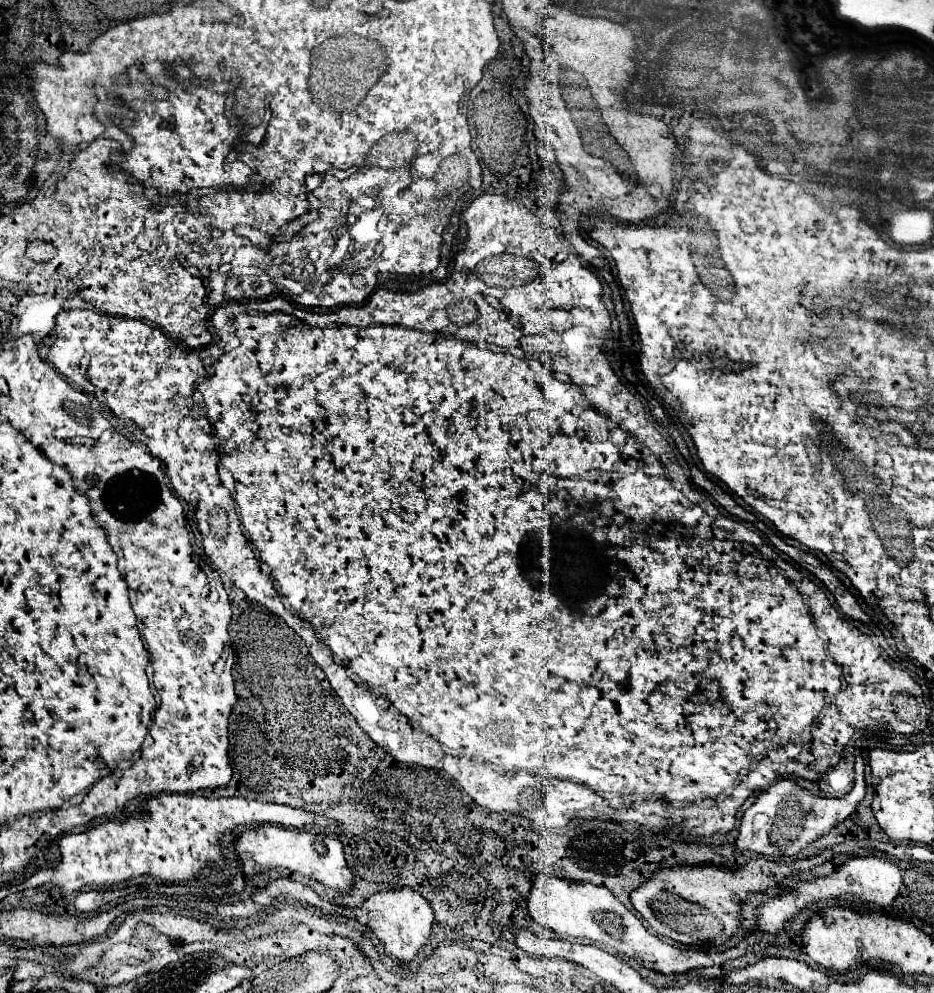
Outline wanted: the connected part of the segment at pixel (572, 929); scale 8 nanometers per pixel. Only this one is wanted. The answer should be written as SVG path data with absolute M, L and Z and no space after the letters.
M542 868L530 886L528 892L528 914L534 922L534 930L528 930L538 936L545 938L545 932L556 932L560 938L586 938L596 944L604 944L604 948L614 948L616 954L624 954L624 960L628 958L632 964L642 964L644 968L662 972L662 974L686 974L692 968L702 968L702 966L714 966L712 958L708 952L700 950L686 950L686 948L676 948L666 942L662 942L658 936L650 934L644 924L604 886L594 886L590 882L570 882L564 878L552 878L552 872Z

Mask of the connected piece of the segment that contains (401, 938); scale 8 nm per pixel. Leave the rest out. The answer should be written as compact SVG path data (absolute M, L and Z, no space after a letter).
M410 886L372 894L366 902L360 904L358 912L364 914L366 926L370 927L382 944L386 946L386 954L394 960L404 962L404 964L414 960L418 950L428 942L432 922L434 922L434 912L432 912L430 904L416 890L412 890Z

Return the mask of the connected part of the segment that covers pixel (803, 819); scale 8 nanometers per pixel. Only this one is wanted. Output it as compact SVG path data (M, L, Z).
M856 752L856 784L854 788L840 798L824 798L804 790L794 780L780 780L774 786L762 790L756 802L744 812L740 822L740 836L736 840L736 848L740 852L750 850L752 854L766 856L770 860L786 862L794 858L800 850L804 850L812 840L830 832L836 824L844 822L864 798L864 760L860 752Z

